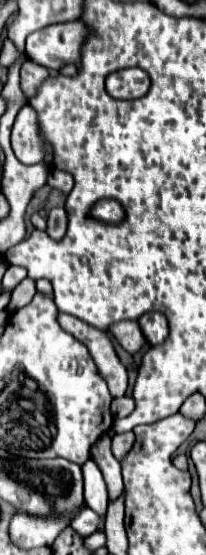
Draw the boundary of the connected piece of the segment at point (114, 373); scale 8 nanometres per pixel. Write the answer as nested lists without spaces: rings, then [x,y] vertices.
[[[66,313],[58,315],[58,323],[62,323],[62,327],[66,327],[66,331],[70,335],[74,335],[78,341],[82,341],[88,347],[92,359],[98,365],[100,375],[106,379],[106,383],[110,387],[110,393],[114,397],[122,397],[128,389],[128,371],[122,365],[122,361],[118,359],[110,335],[104,331],[98,331]]]

